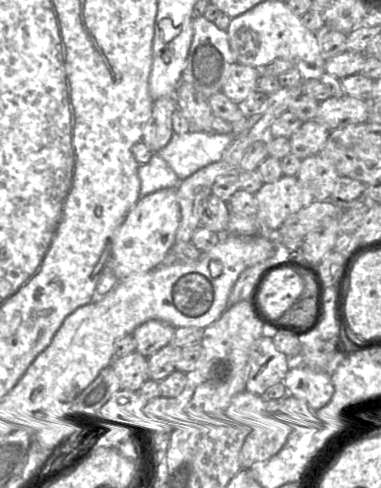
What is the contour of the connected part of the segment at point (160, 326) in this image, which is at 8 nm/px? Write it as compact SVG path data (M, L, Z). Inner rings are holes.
M148 320L132 332L136 341L136 351L145 357L170 344L173 334L174 327L159 320Z

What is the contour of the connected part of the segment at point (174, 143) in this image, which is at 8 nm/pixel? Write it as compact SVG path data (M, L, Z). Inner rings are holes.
M189 131L174 134L168 144L157 153L180 179L184 179L219 161L233 138L231 134Z

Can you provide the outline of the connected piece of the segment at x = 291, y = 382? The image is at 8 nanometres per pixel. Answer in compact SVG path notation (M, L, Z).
M300 359L291 361L291 368L283 383L291 395L304 401L313 410L324 407L334 392L329 373L303 365Z

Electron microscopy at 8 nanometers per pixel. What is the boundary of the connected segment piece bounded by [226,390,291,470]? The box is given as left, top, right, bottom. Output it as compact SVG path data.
M246 390L234 395L226 408L226 415L232 420L250 427L240 451L241 470L250 469L254 464L267 461L276 454L286 443L291 427L277 419L268 412L266 402L261 395Z

